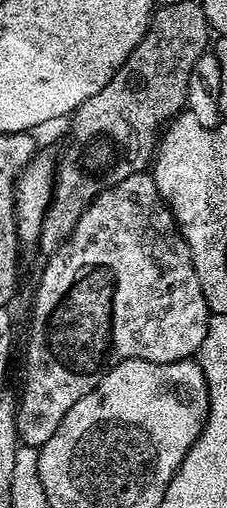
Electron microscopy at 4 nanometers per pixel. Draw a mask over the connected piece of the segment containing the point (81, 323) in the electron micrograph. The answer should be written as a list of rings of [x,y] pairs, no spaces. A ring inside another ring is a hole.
[[[151,172],[130,175],[130,179],[122,179],[122,183],[98,194],[78,219],[74,231],[45,261],[48,262],[40,273],[40,286],[37,287],[36,298],[32,301],[32,326],[28,329],[28,350],[24,353],[24,394],[19,394],[16,406],[16,436],[19,444],[37,447],[44,445],[46,439],[50,439],[50,435],[58,431],[58,423],[62,423],[66,411],[70,411],[70,407],[74,407],[74,403],[78,403],[82,395],[90,395],[90,391],[94,391],[94,387],[98,387],[98,383],[102,383],[104,376],[118,363],[142,359],[165,365],[175,361],[186,361],[199,354],[202,339],[206,339],[206,327],[210,316],[206,299],[202,299],[202,286],[198,283],[198,275],[194,275],[190,247],[180,233],[180,228],[176,226],[172,210],[162,199]]]

